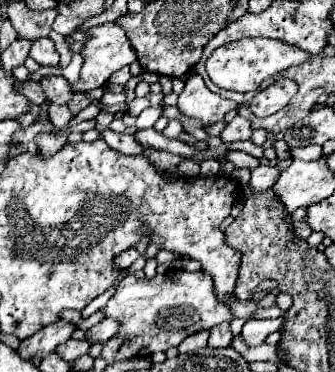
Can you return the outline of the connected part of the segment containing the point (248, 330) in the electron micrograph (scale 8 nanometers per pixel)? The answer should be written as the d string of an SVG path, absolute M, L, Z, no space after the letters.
M252 319L244 325L242 337L248 345L260 345L266 339L266 335L278 331L282 325L284 325L284 319L264 319L264 321Z

